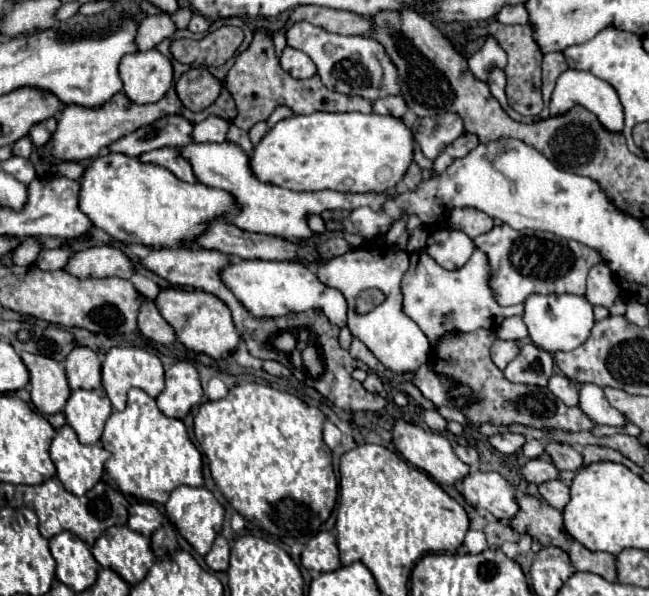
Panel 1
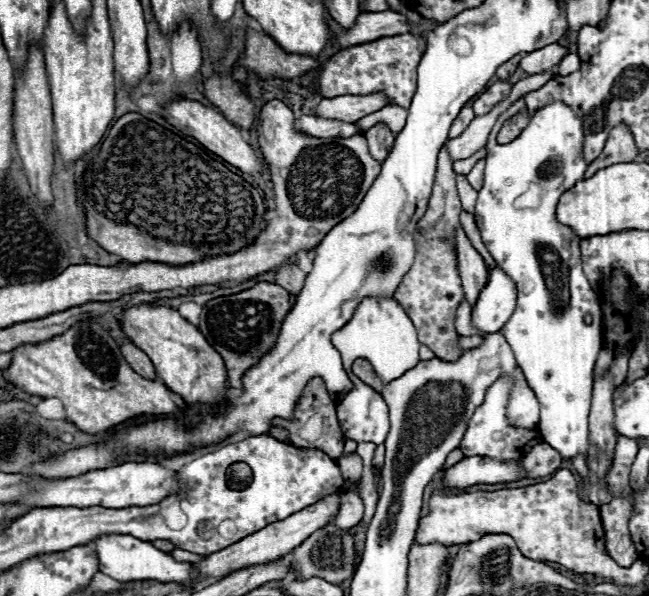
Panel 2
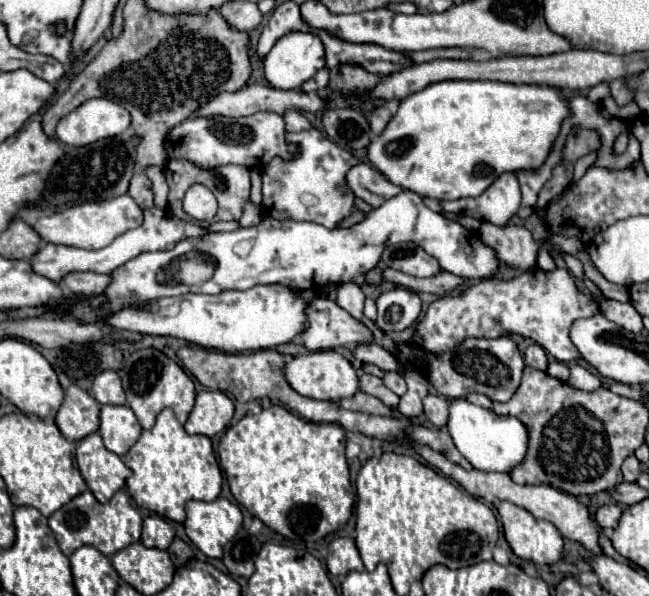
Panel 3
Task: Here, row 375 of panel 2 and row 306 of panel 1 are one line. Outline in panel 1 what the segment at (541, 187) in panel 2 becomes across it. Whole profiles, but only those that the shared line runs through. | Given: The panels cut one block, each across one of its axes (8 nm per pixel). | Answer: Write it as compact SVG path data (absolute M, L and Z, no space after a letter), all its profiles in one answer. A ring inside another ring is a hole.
M530 294L524 302L522 320L532 342L548 352L568 352L578 348L590 336L590 330L594 326L592 304L584 296L576 294Z

